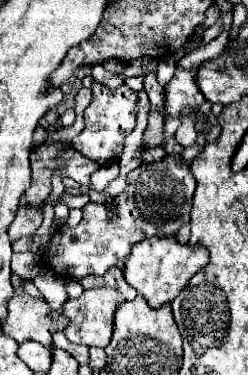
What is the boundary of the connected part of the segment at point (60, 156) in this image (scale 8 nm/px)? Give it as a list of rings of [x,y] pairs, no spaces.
[[[49,141],[33,149],[31,169],[33,183],[25,191],[25,201],[29,205],[41,205],[51,192],[51,177],[59,171],[63,177],[73,177],[81,185],[89,185],[91,175],[99,169],[97,163],[85,159],[75,149],[59,149],[61,141]]]

